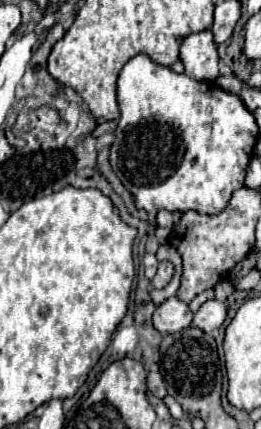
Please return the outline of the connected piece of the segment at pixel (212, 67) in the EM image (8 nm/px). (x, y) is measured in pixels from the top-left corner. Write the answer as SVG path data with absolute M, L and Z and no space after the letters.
M211 30L189 34L181 44L181 62L185 64L185 74L201 80L213 82L219 76L219 46Z

